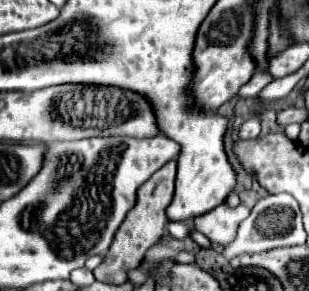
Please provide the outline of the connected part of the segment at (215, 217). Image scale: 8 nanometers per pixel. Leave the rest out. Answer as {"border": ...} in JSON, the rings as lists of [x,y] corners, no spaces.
{"border":[[[222,203],[216,209],[196,217],[194,219],[194,229],[204,233],[210,239],[210,243],[228,245],[236,237],[238,223],[242,219],[246,219],[248,213],[250,213],[250,209],[246,205],[228,207],[228,203]]]}

